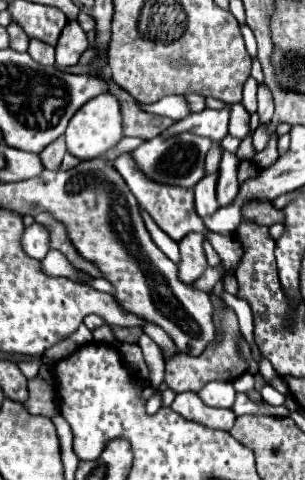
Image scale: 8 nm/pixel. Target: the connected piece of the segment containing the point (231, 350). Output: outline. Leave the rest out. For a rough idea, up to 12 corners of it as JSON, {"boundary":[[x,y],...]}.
{"boundary":[[214,295],[214,339],[198,357],[176,351],[164,381],[176,393],[234,381],[248,369],[238,317]]}

